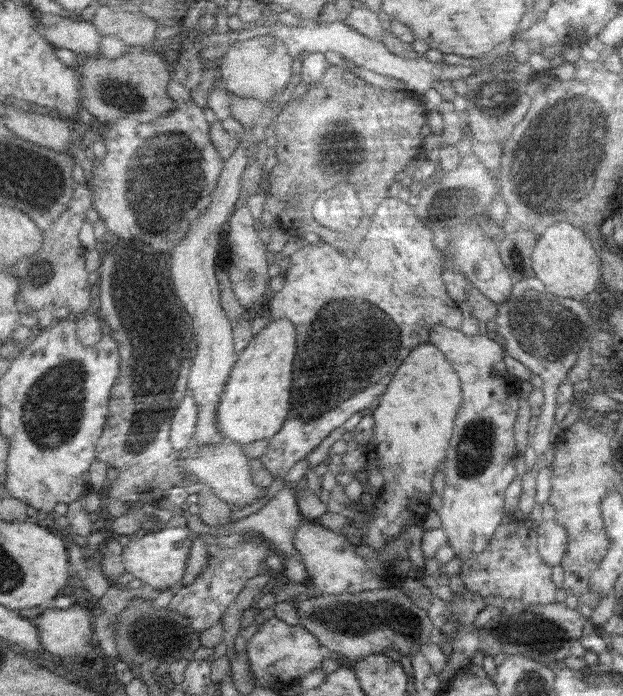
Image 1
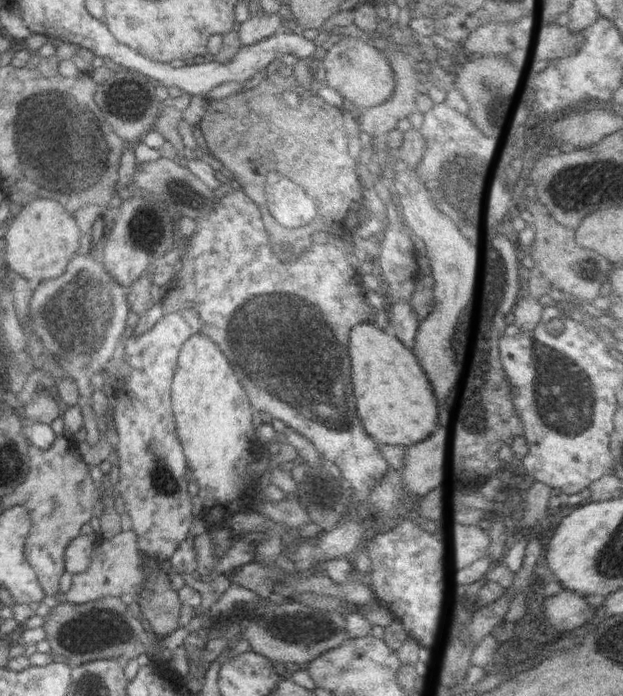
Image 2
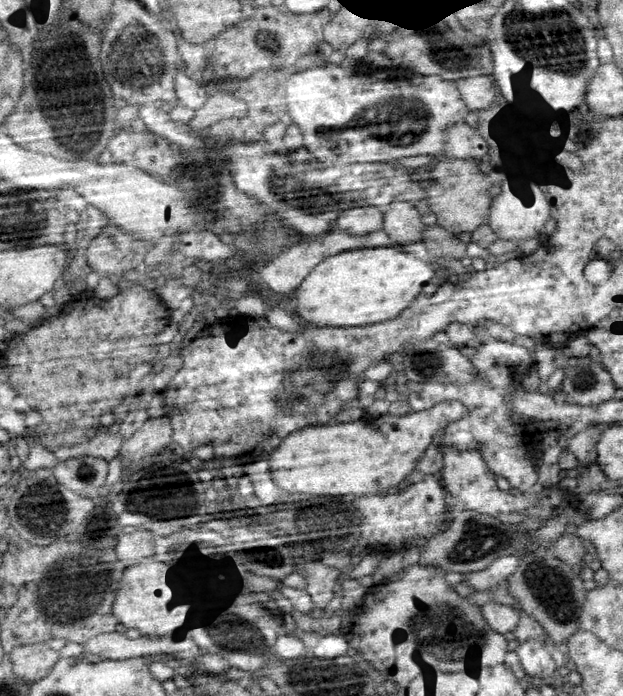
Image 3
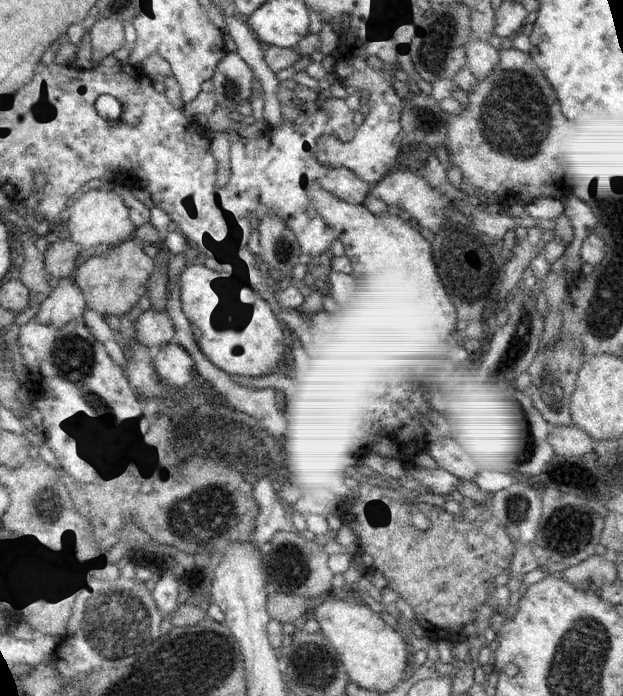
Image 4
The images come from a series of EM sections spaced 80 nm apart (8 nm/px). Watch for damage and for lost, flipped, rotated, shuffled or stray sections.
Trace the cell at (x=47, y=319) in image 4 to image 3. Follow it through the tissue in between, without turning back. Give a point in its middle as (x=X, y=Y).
(x=462, y=141)

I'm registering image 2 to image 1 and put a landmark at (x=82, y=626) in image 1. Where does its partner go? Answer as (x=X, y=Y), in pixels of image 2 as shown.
(x=525, y=617)

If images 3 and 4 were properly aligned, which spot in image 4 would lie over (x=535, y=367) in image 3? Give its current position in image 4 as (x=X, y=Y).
(x=240, y=136)

